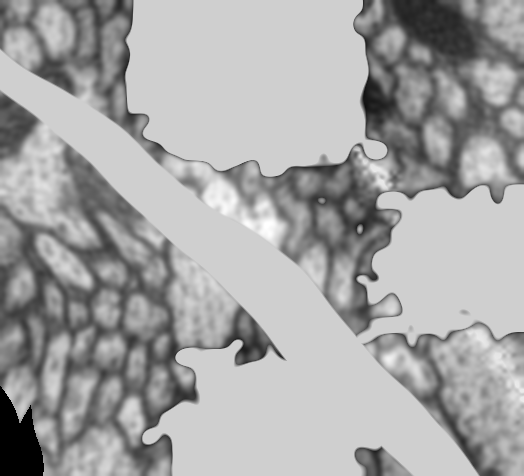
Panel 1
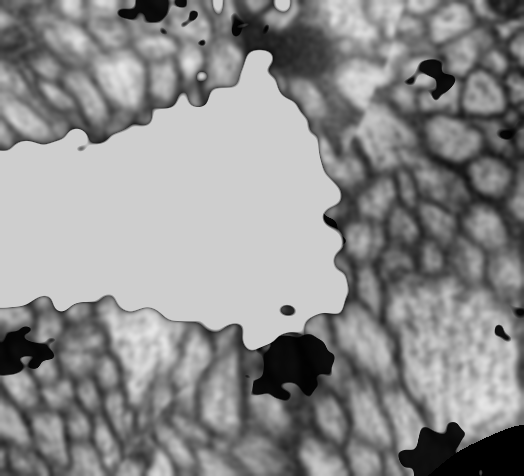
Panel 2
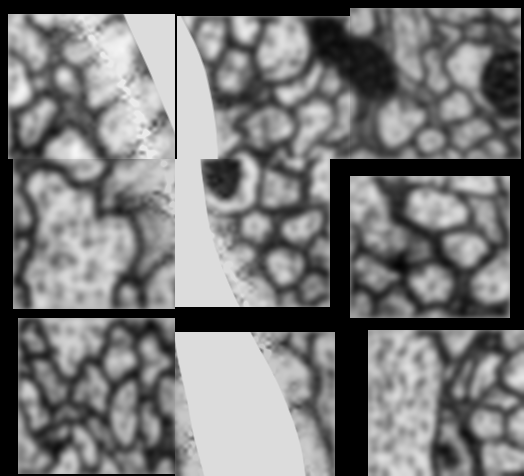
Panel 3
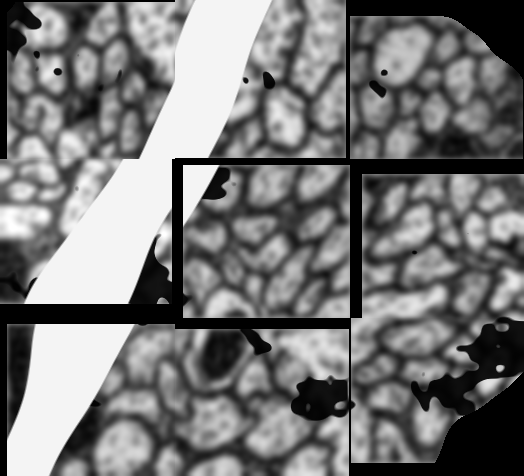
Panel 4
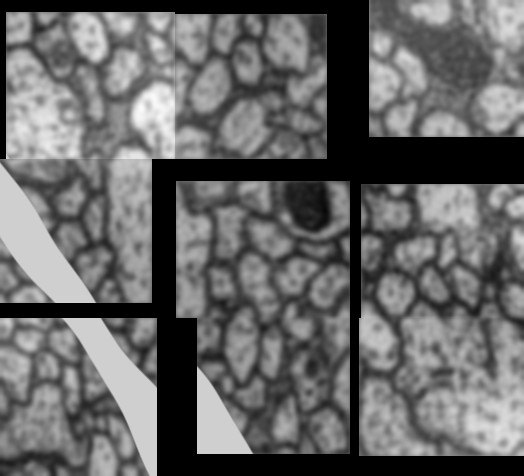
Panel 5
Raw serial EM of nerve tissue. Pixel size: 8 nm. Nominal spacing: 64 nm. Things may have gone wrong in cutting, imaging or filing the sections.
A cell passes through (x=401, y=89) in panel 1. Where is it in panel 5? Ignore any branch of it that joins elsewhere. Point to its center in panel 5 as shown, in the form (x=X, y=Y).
(x=382, y=81)

